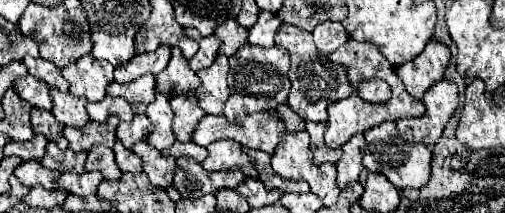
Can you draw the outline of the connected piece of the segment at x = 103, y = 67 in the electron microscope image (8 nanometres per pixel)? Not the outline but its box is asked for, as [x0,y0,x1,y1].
[63,54,114,102]

